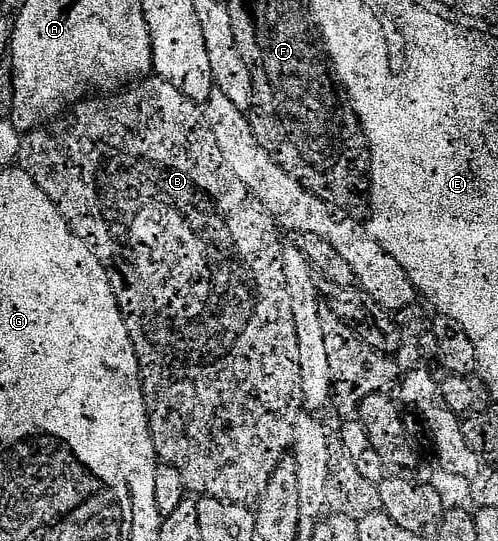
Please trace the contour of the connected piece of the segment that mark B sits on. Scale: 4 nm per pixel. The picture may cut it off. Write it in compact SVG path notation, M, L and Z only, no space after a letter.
M143 78L133 86L119 91L117 94L102 94L99 96L102 96L99 100L90 100L91 98L83 99L81 102L73 105L65 114L59 116L58 119L51 120L50 123L42 124L38 128L33 128L32 131L25 133L20 142L17 163L30 175L32 182L36 182L36 186L40 186L40 190L44 190L44 194L48 194L50 201L60 210L62 217L69 222L70 230L88 245L94 257L104 266L104 270L112 282L112 290L116 294L116 302L120 306L122 317L128 326L128 334L132 338L134 349L138 355L138 365L142 375L142 393L146 399L146 413L150 419L150 433L152 434L152 442L154 443L154 449L159 461L164 464L171 464L176 470L180 470L180 478L184 478L187 489L191 493L199 492L197 494L199 497L225 500L231 504L241 504L243 506L249 505L249 500L254 502L261 497L263 490L268 486L270 476L274 472L274 467L278 464L280 456L279 453L274 453L278 448L278 444L274 439L277 438L278 431L282 428L282 419L289 414L290 407L294 404L294 392L296 396L302 378L302 364L298 360L298 335L296 334L296 322L294 321L294 303L290 297L289 290L286 289L286 279L282 269L284 241L278 237L278 234L280 234L279 223L261 205L261 202L253 196L248 186L244 182L240 182L240 178L236 176L235 171L224 160L224 154L220 152L219 143L216 142L216 135L209 128L200 104L193 101L192 98L186 97L176 86L172 86L172 82L161 78Z

